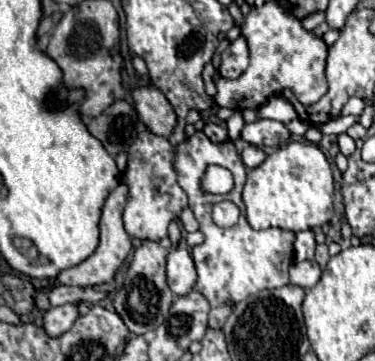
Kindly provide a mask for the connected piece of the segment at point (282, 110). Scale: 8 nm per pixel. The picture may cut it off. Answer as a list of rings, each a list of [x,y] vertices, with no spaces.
[[[272,95],[268,99],[268,103],[258,107],[258,117],[260,119],[274,119],[274,121],[280,121],[286,125],[292,119],[296,119],[296,111],[282,95]]]

